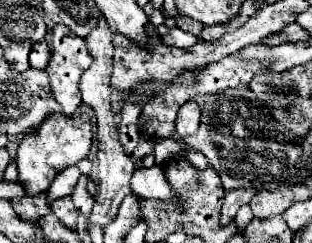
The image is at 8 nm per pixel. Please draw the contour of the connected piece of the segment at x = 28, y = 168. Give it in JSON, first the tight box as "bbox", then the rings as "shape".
{"bbox":[18,113,92,195],"shape":[[[54,113],[54,117],[46,117],[38,129],[32,133],[26,133],[24,139],[18,145],[18,171],[20,171],[20,183],[26,189],[26,195],[36,195],[42,191],[48,191],[52,179],[62,171],[62,167],[76,165],[78,161],[86,159],[92,145],[92,121],[86,113],[76,115],[64,115]]]}

